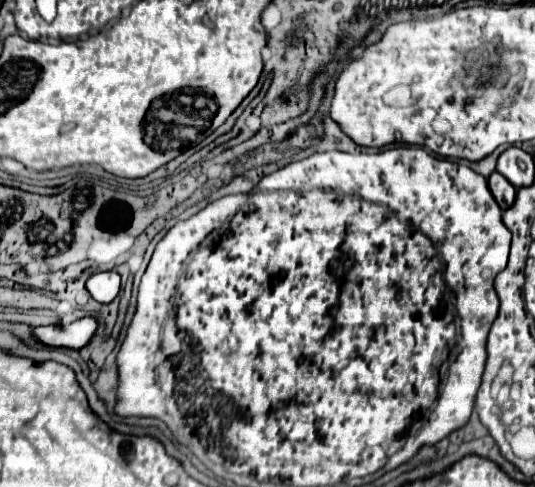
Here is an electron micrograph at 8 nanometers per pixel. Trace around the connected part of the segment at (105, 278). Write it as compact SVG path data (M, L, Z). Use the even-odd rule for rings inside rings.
M116 270L98 272L98 274L90 276L90 280L86 282L86 288L88 288L88 292L92 294L94 300L98 300L102 304L108 304L120 292L120 274Z

